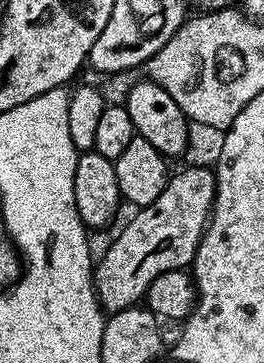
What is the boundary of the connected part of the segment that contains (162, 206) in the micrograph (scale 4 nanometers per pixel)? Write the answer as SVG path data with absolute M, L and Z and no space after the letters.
M212 166L189 167L170 176L163 193L151 205L138 208L94 266L94 287L102 308L109 313L138 304L160 273L180 271L193 262L217 192Z

